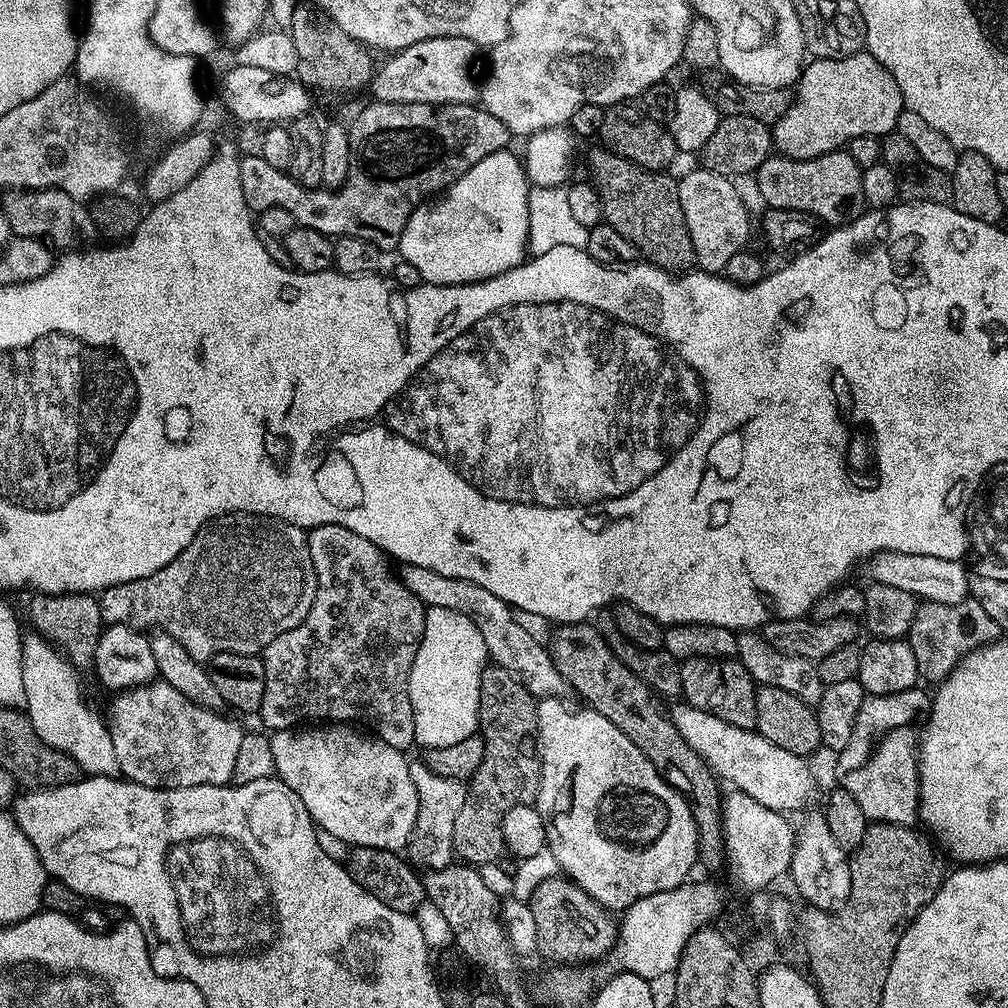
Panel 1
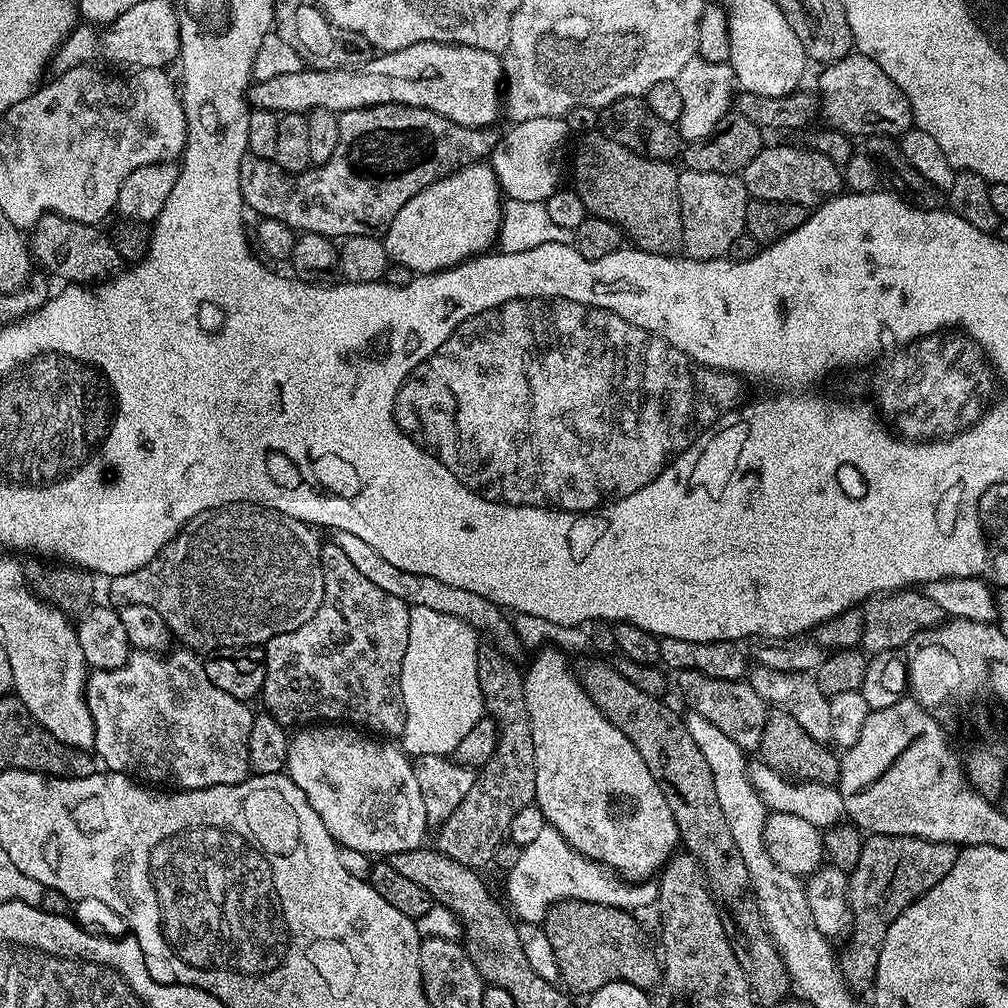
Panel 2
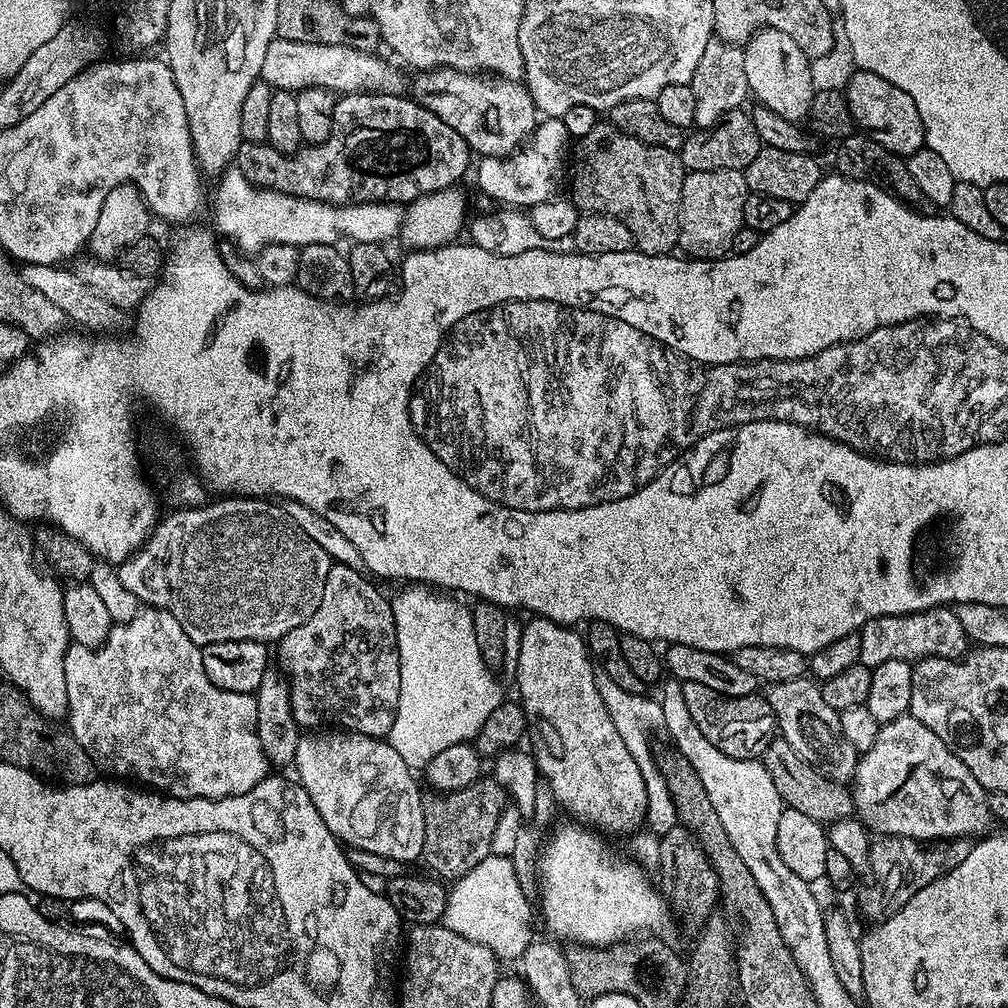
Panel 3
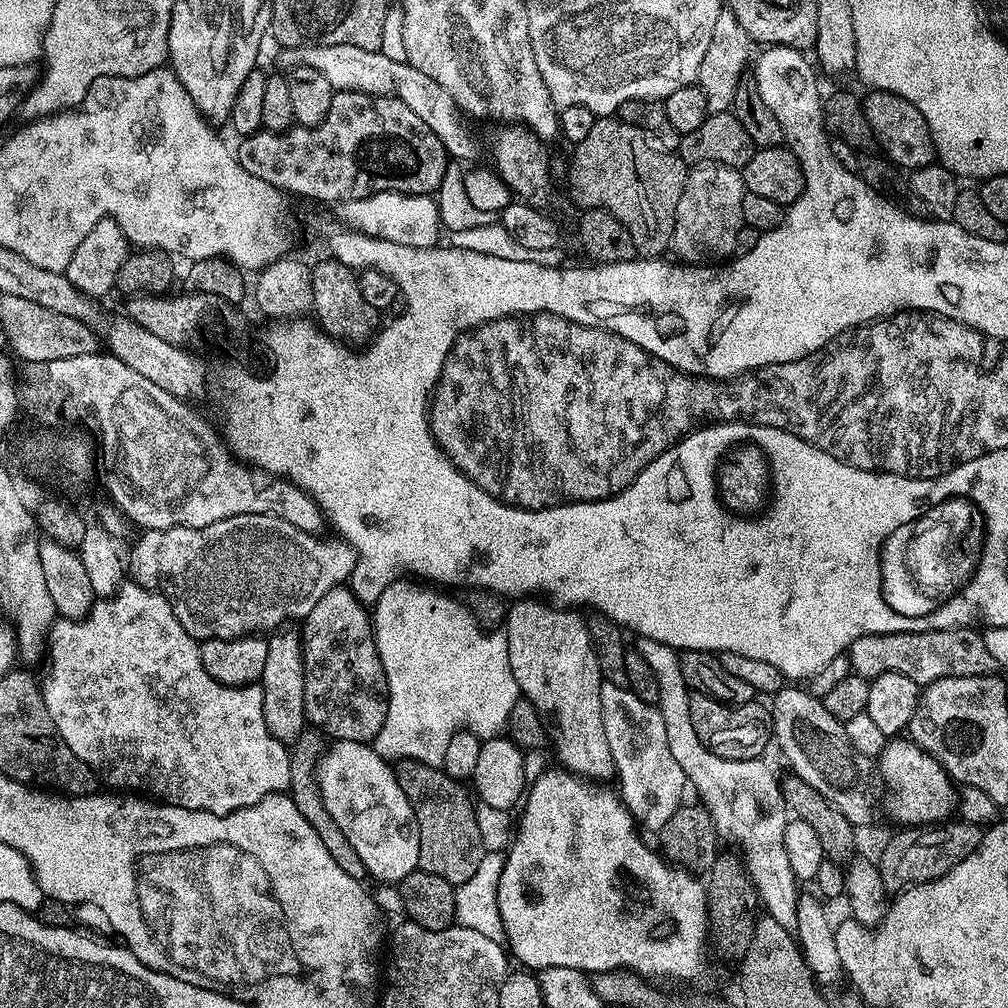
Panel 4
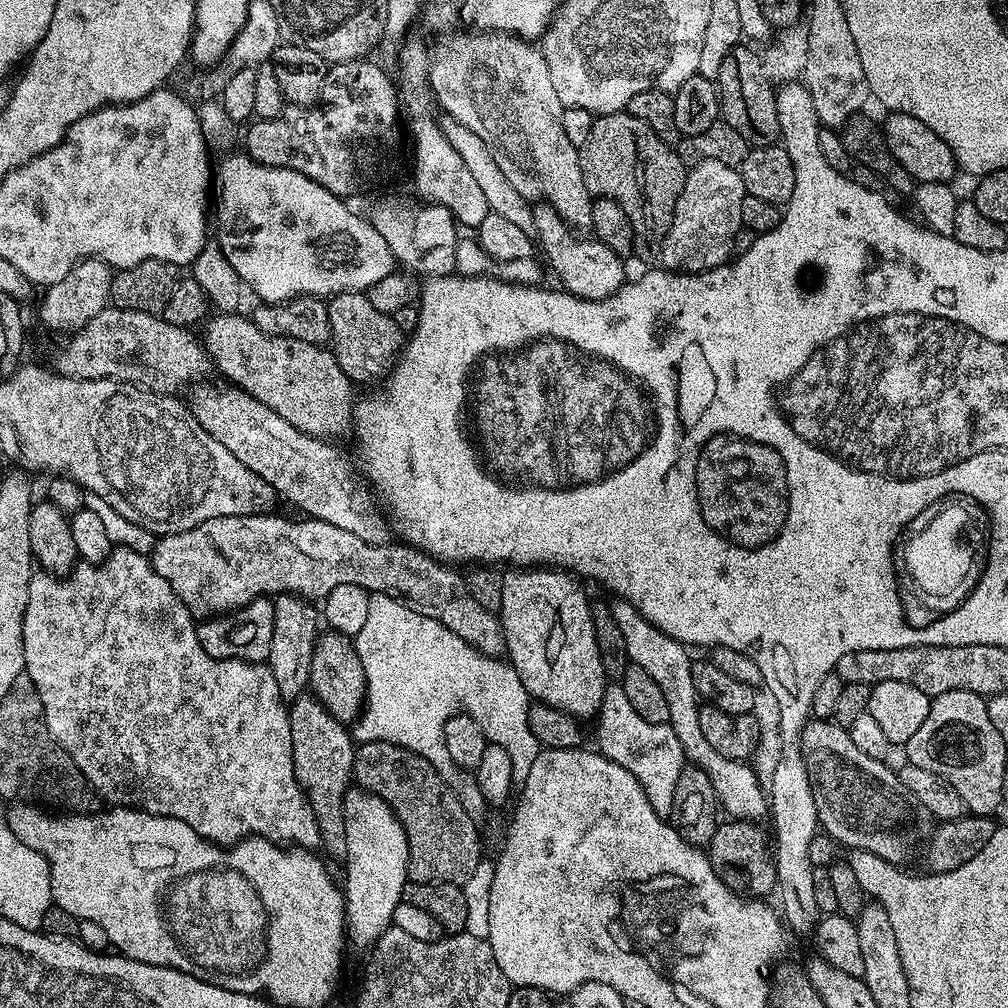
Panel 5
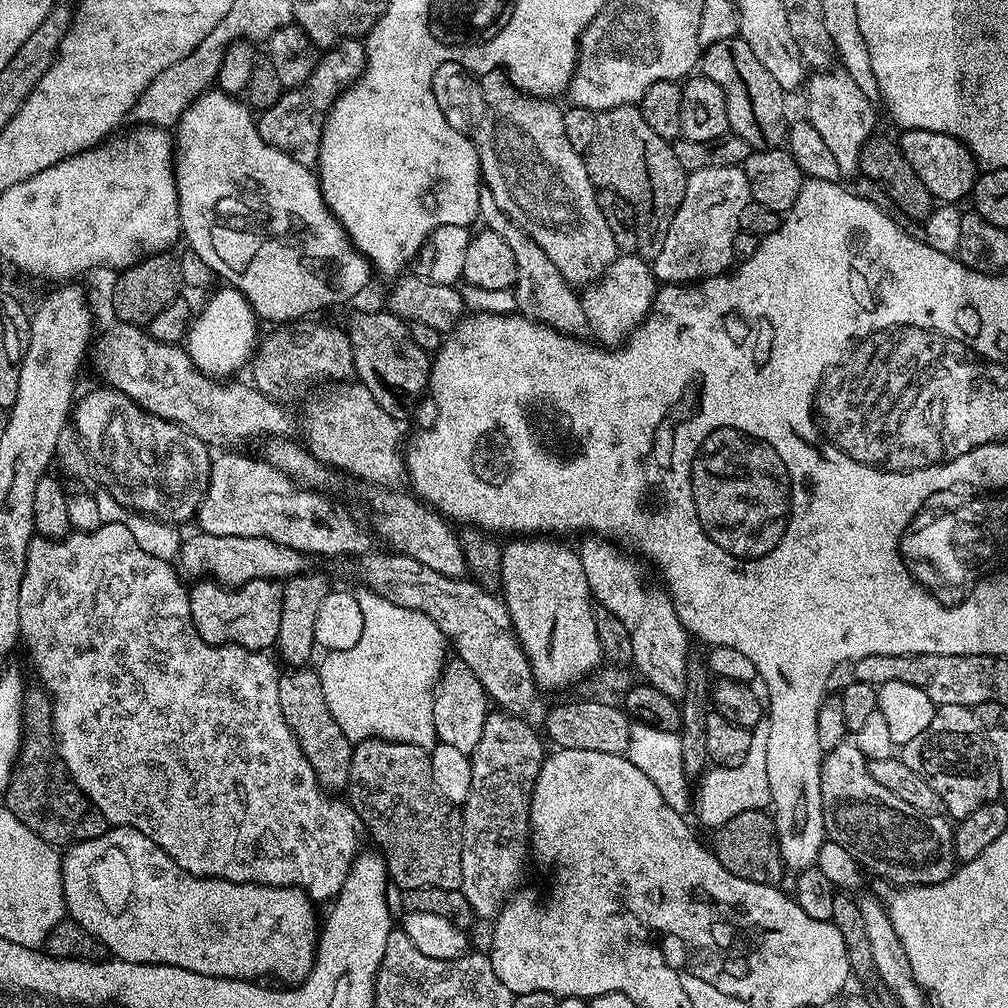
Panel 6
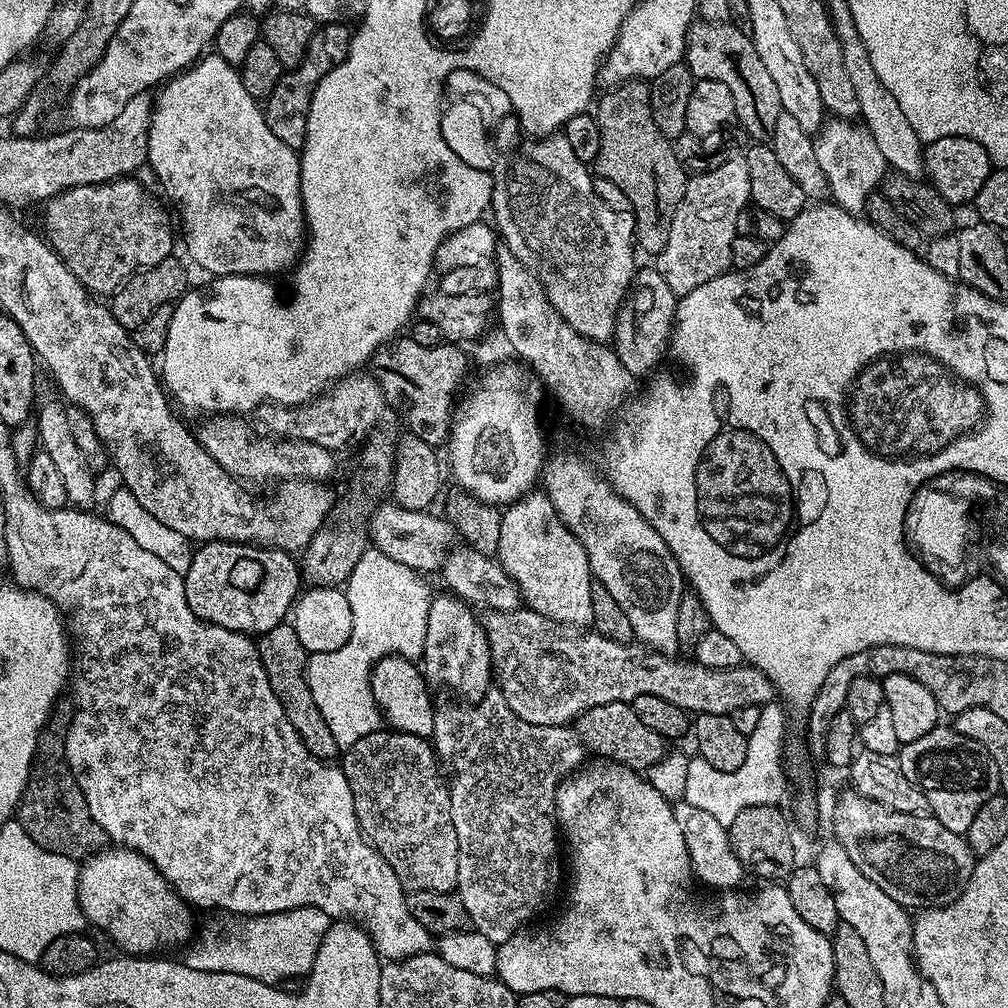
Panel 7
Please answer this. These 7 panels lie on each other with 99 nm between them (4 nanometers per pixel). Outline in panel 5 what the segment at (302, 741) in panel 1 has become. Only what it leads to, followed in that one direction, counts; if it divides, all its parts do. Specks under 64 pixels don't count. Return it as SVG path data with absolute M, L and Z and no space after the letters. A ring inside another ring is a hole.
M359 786L349 787L344 796L342 811L346 818L346 863L348 873L342 879L344 893L344 914L346 917L346 936L356 944L371 946L387 928L393 927L392 915L394 906L405 899L406 889L410 883L408 878L408 839L402 822L396 817L392 807L373 792L365 792Z

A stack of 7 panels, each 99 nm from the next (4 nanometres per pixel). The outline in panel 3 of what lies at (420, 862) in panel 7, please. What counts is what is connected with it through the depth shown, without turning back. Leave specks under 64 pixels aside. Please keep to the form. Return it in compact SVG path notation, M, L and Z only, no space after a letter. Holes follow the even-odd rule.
M481 778L475 784L466 786L457 792L432 794L424 800L424 841L422 842L422 860L428 863L427 871L435 874L441 881L455 882L470 870L481 867L494 852L494 825L504 813L506 807L505 785L492 778Z

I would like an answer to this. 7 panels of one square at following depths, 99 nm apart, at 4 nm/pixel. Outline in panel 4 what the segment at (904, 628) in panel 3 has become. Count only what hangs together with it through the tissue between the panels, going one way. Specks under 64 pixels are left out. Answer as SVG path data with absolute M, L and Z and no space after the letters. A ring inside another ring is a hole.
M975 627L947 628L929 632L899 632L898 634L866 634L849 646L848 661L853 676L869 681L882 674L906 674L921 686L932 684L938 678L966 678L987 676L997 671L998 665L986 650L983 635Z

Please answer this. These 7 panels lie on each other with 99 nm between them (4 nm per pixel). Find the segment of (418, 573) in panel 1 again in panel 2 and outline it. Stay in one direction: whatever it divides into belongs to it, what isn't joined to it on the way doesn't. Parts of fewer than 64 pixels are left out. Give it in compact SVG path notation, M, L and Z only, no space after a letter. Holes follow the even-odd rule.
M335 530L331 533L330 540L338 546L338 550L342 550L342 554L346 554L346 558L350 558L350 562L366 578L370 578L370 582L374 582L374 586L386 590L386 594L402 598L404 604L413 608L426 606L426 610L439 610L441 614L450 614L450 618L458 618L472 625L477 633L484 635L485 632L488 635L485 637L495 644L496 649L502 654L513 658L519 657L520 632L511 619L507 620L504 617L507 616L505 609L490 602L490 598L482 598L482 594L461 590L458 586L449 586L438 578L430 578L430 574L410 574L410 570L398 570L398 566L390 566L390 562L386 562L386 558L382 558L380 552L374 550L374 546L370 546L370 542L358 538L358 534L346 534L346 530Z

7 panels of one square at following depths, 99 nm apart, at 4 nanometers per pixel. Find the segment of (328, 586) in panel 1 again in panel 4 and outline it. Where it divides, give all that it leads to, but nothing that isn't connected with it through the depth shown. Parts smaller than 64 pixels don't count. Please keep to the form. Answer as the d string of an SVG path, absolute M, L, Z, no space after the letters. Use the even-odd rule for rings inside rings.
M351 587L332 588L322 598L322 602L310 610L310 614L302 621L302 643L307 723L333 741L349 740L363 744L375 741L378 730L382 730L382 722L386 722L388 683L376 649L376 637L372 635L369 609L357 601Z

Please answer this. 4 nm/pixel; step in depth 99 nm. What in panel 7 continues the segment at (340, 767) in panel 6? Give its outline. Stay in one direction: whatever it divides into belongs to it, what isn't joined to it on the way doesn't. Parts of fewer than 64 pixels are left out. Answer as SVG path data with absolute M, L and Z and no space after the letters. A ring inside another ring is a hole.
M285 622L274 626L274 630L263 632L255 641L255 646L266 670L266 678L270 678L270 690L274 690L278 702L282 702L282 710L286 710L286 718L290 718L290 726L298 730L310 754L314 754L320 760L331 761L332 755L337 755L338 752L334 734L330 731L330 726L326 726L317 704L314 703L314 694L310 694L308 685L310 653L304 649L302 642L298 642L298 634L293 630L291 623Z

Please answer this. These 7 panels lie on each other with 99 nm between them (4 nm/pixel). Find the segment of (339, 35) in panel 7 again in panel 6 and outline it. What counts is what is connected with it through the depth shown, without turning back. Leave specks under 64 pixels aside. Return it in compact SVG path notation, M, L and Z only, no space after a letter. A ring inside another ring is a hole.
M359 39L339 40L317 59L310 78L296 88L289 88L274 102L274 106L259 113L256 125L258 134L270 146L290 154L294 162L315 169L320 158L320 139L324 133L324 121L332 103L345 88L356 83L368 66L367 47Z

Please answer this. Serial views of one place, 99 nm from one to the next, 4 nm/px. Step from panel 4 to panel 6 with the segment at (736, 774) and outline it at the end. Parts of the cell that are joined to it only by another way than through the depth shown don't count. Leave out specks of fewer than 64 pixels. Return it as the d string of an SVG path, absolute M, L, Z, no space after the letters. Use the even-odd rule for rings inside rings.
M595 534L585 535L581 540L584 541L578 545L578 551L582 562L582 570L586 570L586 582L590 591L592 591L593 601L599 607L610 610L610 614L615 614L622 621L622 626L626 626L626 631L630 634L630 642L634 646L632 664L644 675L641 677L658 690L662 690L662 694L680 702L686 690L686 662L690 649L690 643L688 643L690 633L682 626L682 622L672 605L671 596L657 581L656 585L648 577L648 572L644 569L646 567L645 561L637 558L631 551L625 550L619 543L608 538L601 538Z

